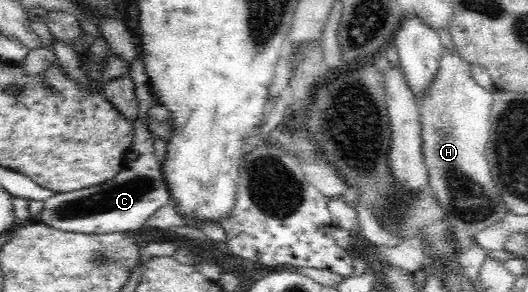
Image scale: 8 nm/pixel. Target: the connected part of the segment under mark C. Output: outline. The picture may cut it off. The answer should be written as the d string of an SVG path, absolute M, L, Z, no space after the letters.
M137 118L133 123L134 142L131 150L137 153L134 162L124 162L123 169L111 181L66 193L55 193L44 201L39 223L65 232L81 234L114 234L114 232L134 232L142 228L145 220L151 218L161 206L171 203L161 168L154 155L154 136L147 127L145 118Z

